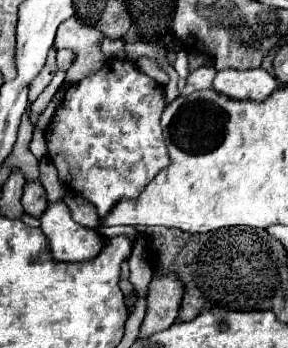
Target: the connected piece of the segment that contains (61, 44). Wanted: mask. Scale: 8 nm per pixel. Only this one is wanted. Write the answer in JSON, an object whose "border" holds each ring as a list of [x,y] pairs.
{"border":[[[69,18],[59,26],[57,38],[55,38],[55,48],[57,50],[69,48],[69,50],[77,52],[77,60],[66,72],[66,85],[79,82],[89,74],[95,74],[95,70],[99,70],[105,64],[106,58],[101,54],[99,40],[101,40],[99,30],[83,26],[75,18]]]}

